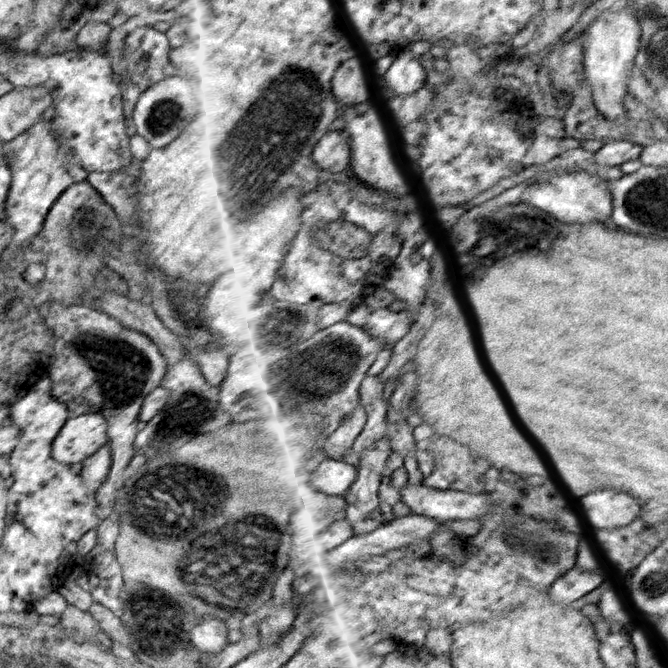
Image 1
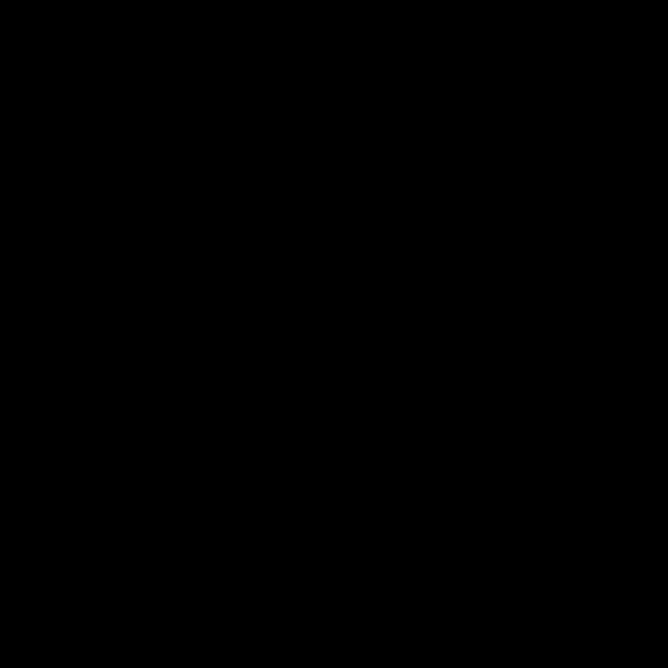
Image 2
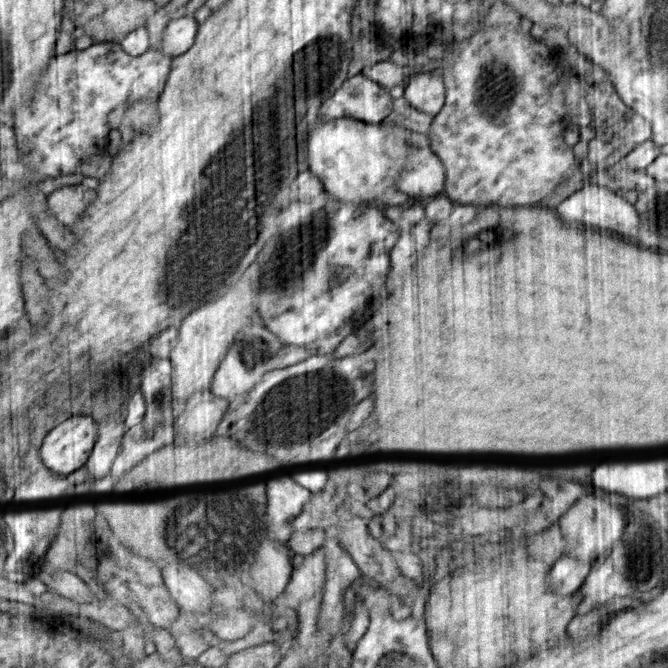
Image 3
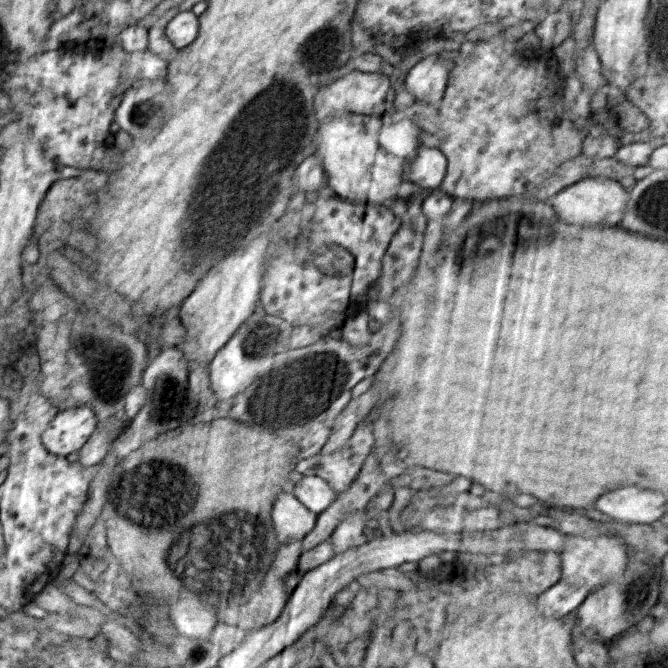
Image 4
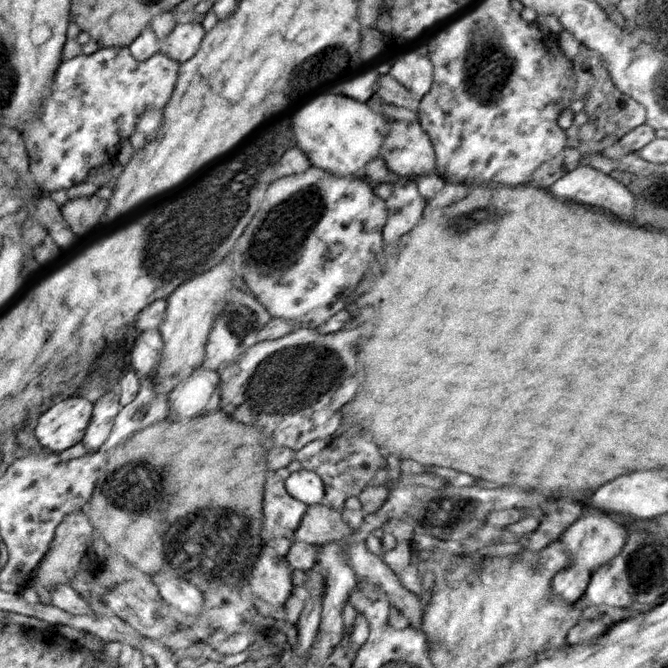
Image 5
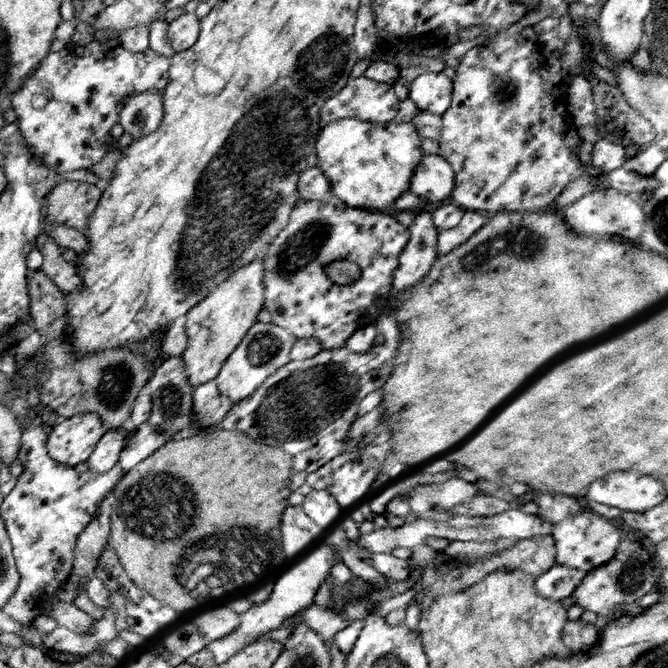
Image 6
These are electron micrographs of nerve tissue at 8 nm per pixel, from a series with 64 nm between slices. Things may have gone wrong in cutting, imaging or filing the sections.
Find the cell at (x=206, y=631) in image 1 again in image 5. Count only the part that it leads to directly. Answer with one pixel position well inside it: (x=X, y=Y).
(x=184, y=597)

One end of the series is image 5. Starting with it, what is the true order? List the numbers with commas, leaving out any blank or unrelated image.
5, 3, 6, 4, 1

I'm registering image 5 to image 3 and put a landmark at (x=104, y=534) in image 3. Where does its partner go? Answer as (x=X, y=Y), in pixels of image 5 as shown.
(x=100, y=548)

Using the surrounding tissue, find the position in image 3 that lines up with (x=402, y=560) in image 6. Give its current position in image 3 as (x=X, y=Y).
(x=410, y=557)

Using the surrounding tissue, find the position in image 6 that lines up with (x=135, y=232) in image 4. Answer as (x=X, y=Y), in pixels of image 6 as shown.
(x=140, y=239)

